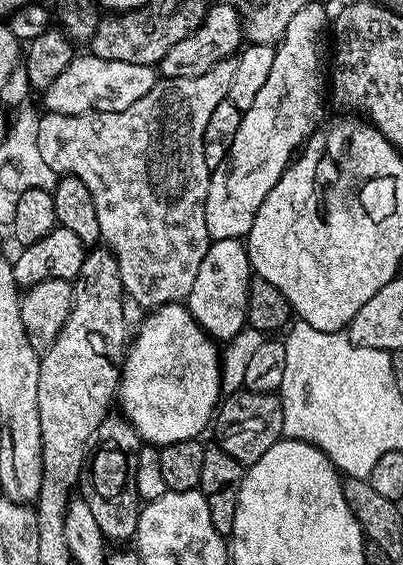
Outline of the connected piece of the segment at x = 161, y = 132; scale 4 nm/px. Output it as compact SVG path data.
M228 57L224 61L214 63L206 72L197 77L160 77L138 103L130 103L126 111L121 113L83 113L82 115L62 115L61 113L45 112L38 123L38 151L42 151L42 159L57 175L67 175L82 179L86 183L86 191L90 191L90 199L94 199L94 211L98 211L98 227L103 244L116 256L120 278L124 284L127 296L133 297L141 304L145 311L151 311L157 306L169 303L180 303L187 298L188 292L194 287L194 278L198 275L198 267L202 259L206 259L206 251L210 244L206 215L204 214L204 200L208 190L210 170L204 162L204 132L206 123L210 123L210 115L214 115L214 107L218 103L228 100L230 82L234 79L236 57Z

